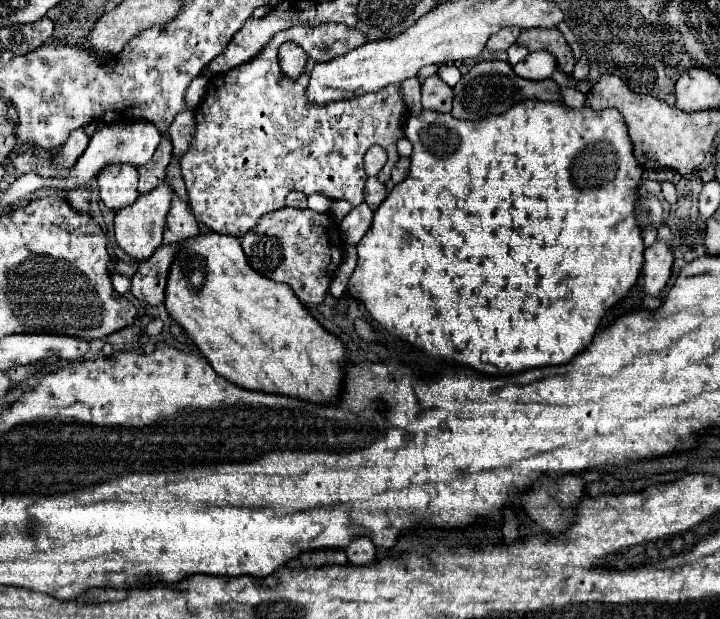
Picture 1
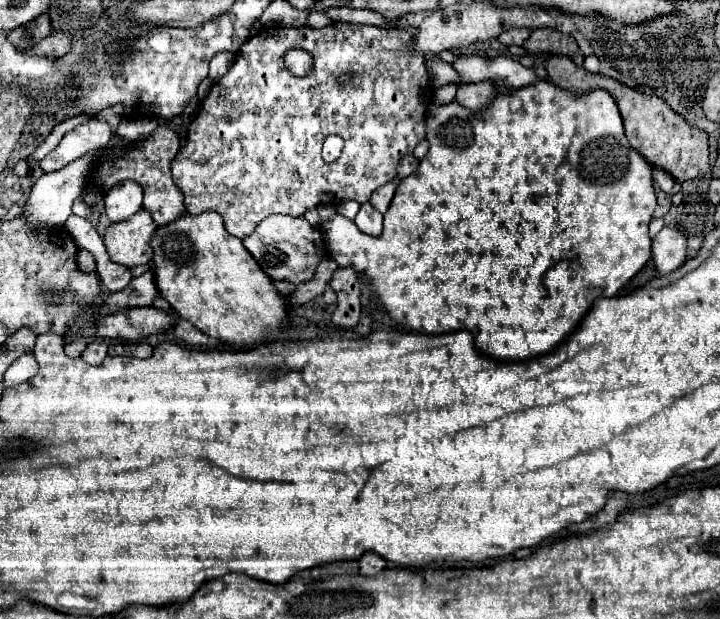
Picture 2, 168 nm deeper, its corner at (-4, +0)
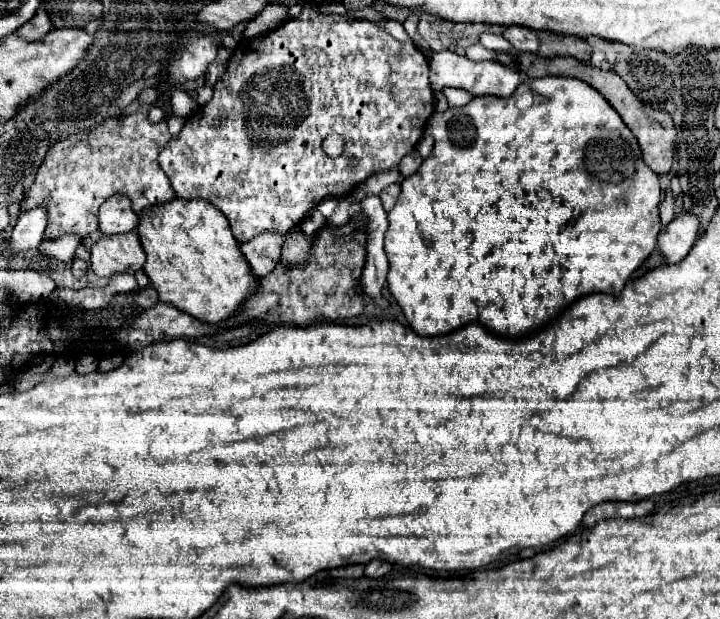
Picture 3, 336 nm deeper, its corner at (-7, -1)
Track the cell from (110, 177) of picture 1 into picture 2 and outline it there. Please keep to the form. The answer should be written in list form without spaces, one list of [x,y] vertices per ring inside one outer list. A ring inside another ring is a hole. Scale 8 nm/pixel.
[[[123,180],[107,190],[105,214],[111,222],[123,222],[133,216],[143,204],[143,188],[135,180]]]

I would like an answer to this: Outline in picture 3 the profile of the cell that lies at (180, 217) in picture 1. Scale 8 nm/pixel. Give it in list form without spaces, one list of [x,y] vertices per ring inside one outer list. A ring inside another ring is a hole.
[[[140,107],[130,115],[108,117],[94,129],[68,135],[48,149],[34,185],[20,201],[20,211],[46,207],[46,239],[58,239],[68,233],[84,239],[98,229],[98,207],[112,195],[126,195],[136,213],[144,207],[166,203],[174,199],[174,189],[158,165],[158,153],[170,137],[166,121],[152,123],[148,119],[148,107]]]

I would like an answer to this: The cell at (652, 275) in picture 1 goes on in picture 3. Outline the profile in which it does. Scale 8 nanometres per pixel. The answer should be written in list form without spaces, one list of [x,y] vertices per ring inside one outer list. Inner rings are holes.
[[[692,213],[676,215],[658,235],[658,247],[666,255],[668,263],[682,261],[692,249],[700,233],[700,221]]]

